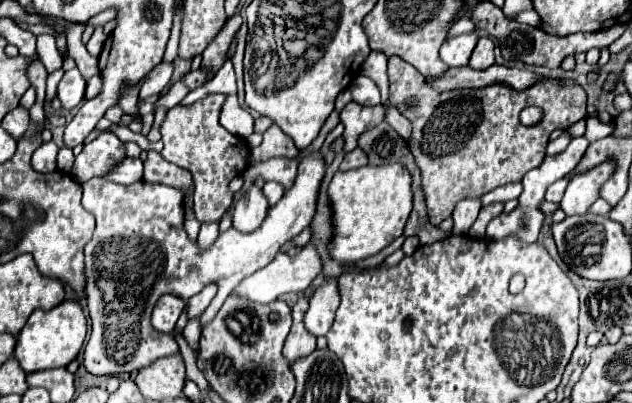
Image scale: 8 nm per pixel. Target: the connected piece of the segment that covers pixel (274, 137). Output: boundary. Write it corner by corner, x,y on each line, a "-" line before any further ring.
273,124
273,126
263,134
261,146
251,150
251,162
269,160
269,158
275,158
275,156
295,158
297,154
299,154
299,150
295,148
293,140

